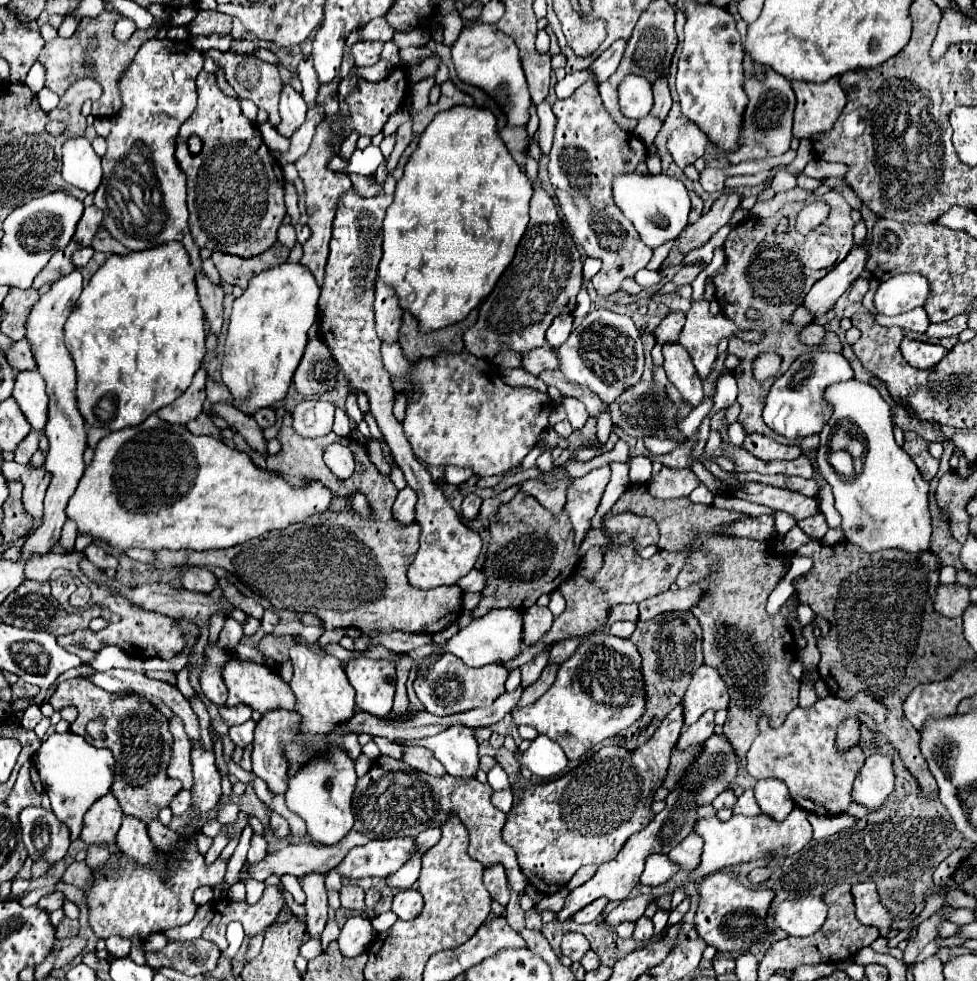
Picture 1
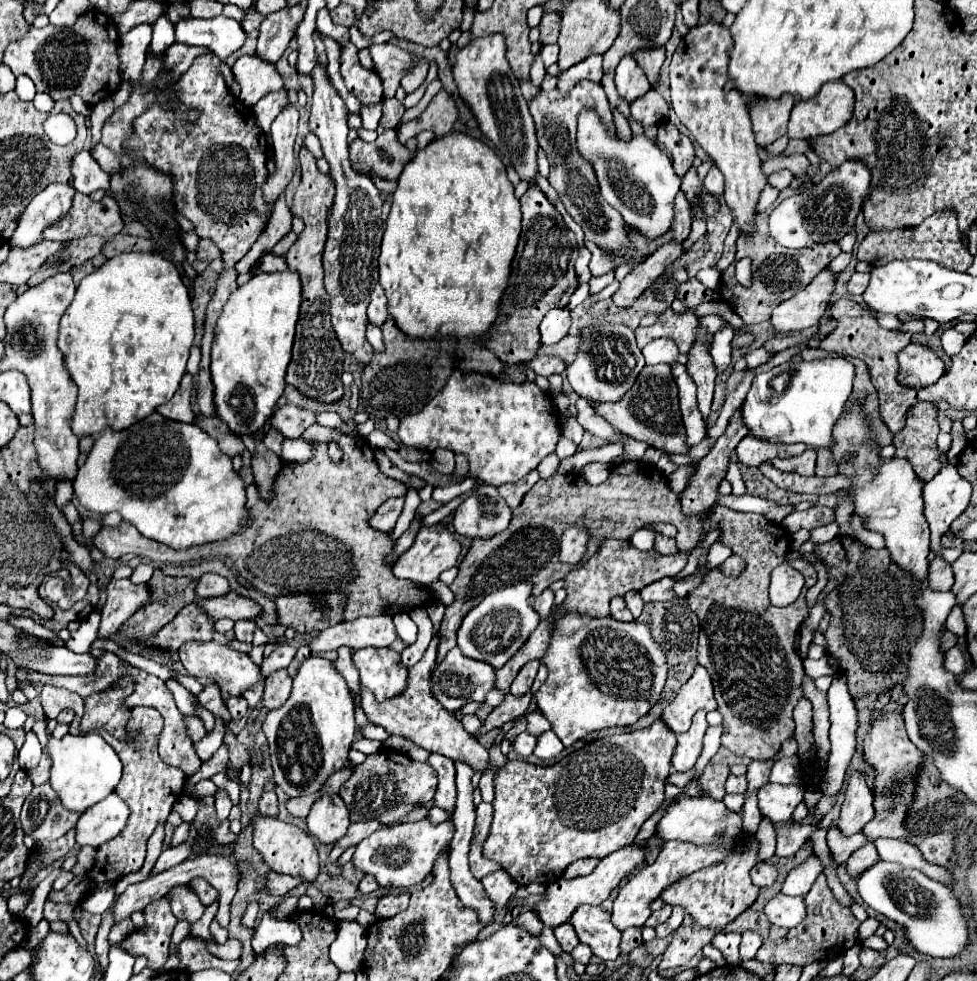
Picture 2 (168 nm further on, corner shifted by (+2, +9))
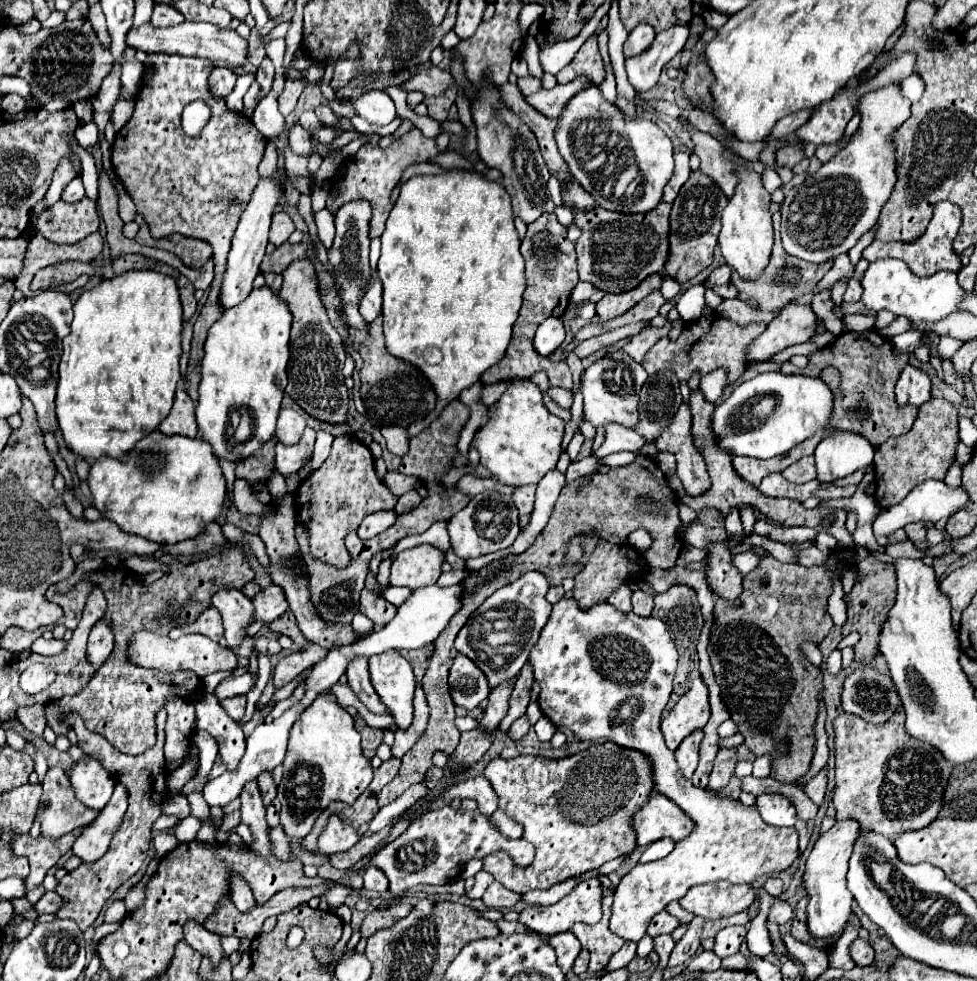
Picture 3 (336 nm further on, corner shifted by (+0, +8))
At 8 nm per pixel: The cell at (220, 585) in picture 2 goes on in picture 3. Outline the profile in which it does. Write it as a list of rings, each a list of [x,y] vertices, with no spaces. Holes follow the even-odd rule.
[[[220,588],[220,592],[212,596],[212,606],[218,608],[222,616],[228,646],[236,648],[244,638],[244,628],[252,624],[252,602],[242,590],[236,592],[234,588]]]

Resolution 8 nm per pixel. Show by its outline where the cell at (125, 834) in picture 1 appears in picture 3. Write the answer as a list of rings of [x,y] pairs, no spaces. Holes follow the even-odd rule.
[[[188,920],[188,924],[184,924],[184,938],[188,944],[192,944],[192,948],[208,954],[214,964],[220,962],[224,952],[220,946],[220,938],[214,932],[208,932],[202,924],[196,924],[196,920]]]

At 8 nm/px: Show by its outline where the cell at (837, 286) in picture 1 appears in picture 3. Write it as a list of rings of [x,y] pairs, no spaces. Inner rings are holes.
[[[786,304],[780,314],[768,324],[764,334],[748,346],[748,362],[770,360],[786,346],[808,342],[816,332],[818,316],[810,304]]]

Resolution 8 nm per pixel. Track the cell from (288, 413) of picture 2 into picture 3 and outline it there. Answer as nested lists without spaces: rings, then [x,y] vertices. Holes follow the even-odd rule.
[[[282,408],[280,416],[278,416],[278,426],[276,426],[276,434],[278,434],[278,442],[292,446],[298,444],[302,434],[306,428],[306,420],[290,408]]]

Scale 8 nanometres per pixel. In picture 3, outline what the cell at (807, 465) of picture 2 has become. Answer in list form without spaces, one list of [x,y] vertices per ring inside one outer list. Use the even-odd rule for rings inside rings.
[[[804,456],[800,458],[798,462],[794,462],[792,466],[788,466],[782,476],[790,482],[796,482],[796,484],[804,484],[812,478],[816,478],[816,464],[814,464],[814,456]]]

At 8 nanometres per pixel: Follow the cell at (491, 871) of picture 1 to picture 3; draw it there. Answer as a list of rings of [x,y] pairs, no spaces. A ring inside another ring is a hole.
[[[494,882],[492,886],[488,886],[482,896],[482,902],[488,908],[512,908],[518,900],[520,900],[520,894],[504,888],[500,882]]]

